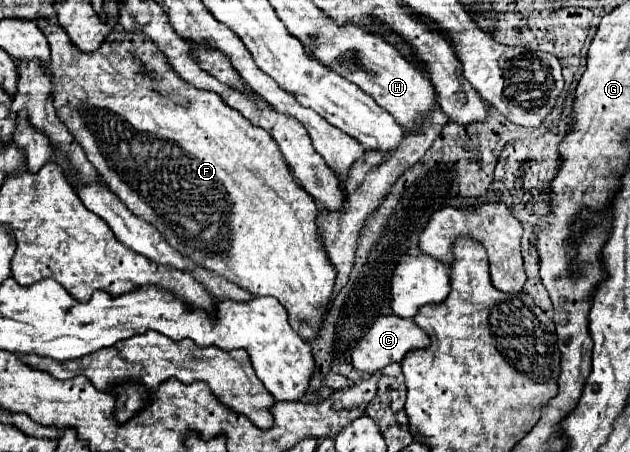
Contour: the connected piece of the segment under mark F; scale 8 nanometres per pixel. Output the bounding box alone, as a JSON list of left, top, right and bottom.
[36,17,336,341]

